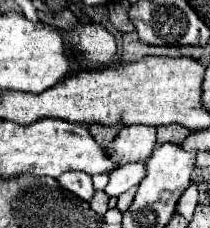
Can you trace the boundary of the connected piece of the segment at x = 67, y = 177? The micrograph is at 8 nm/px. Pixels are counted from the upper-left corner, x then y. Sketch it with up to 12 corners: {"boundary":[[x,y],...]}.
{"boundary":[[64,172],[58,182],[90,202],[92,178],[82,172]]}

